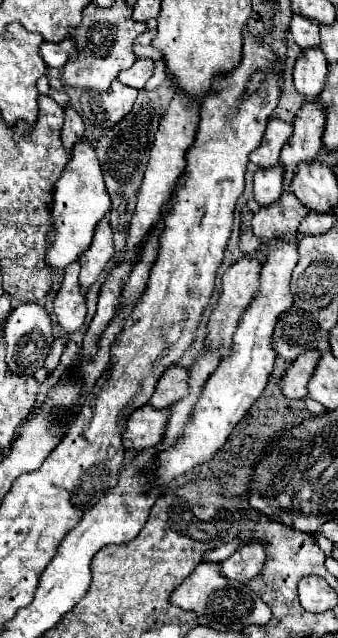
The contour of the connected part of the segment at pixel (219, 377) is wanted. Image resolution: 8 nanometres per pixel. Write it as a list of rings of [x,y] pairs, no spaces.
[[[271,239],[263,251],[265,251],[265,263],[259,275],[259,291],[249,303],[249,307],[241,313],[239,325],[233,335],[231,353],[227,359],[223,359],[217,367],[217,371],[209,377],[203,395],[199,397],[199,403],[195,411],[191,413],[191,421],[187,421],[185,435],[179,437],[177,445],[171,449],[165,449],[157,455],[157,475],[155,481],[159,485],[169,485],[171,479],[177,475],[183,475],[185,471],[193,469],[199,463],[205,463],[213,459],[213,455],[223,447],[233,427],[245,417],[253,401],[261,395],[261,391],[267,385],[267,379],[273,371],[275,351],[271,345],[273,329],[277,323],[277,317],[291,309],[293,295],[289,291],[291,273],[299,261],[299,239],[287,241],[287,239]]]

